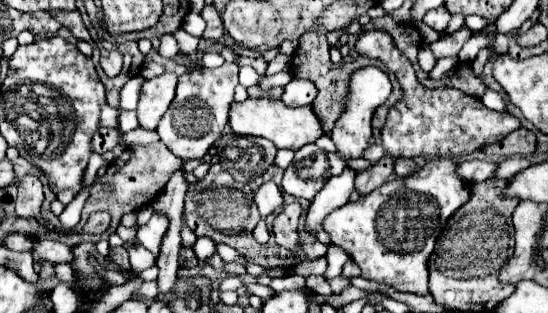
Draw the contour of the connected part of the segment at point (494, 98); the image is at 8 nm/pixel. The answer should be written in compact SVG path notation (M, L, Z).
M487 90L481 98L481 102L489 108L489 110L495 110L495 112L507 112L507 106L505 106L505 100L499 92L493 92L493 90Z

